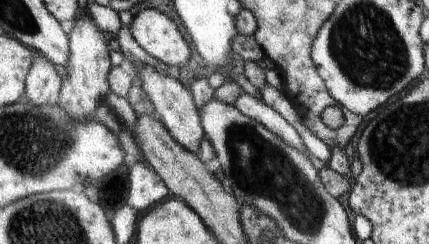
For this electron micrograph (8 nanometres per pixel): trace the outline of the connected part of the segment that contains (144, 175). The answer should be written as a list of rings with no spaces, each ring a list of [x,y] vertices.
[[[144,161],[131,163],[129,167],[129,196],[127,204],[137,211],[148,210],[147,206],[161,203],[168,198],[169,190],[163,177]]]

